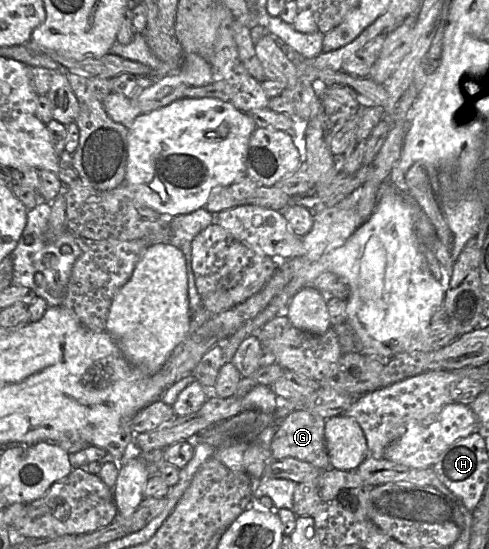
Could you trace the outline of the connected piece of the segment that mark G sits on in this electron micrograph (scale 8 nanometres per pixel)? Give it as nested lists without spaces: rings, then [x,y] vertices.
[[[298,408],[279,422],[271,444],[272,460],[295,458],[326,470],[330,467],[325,419]]]

